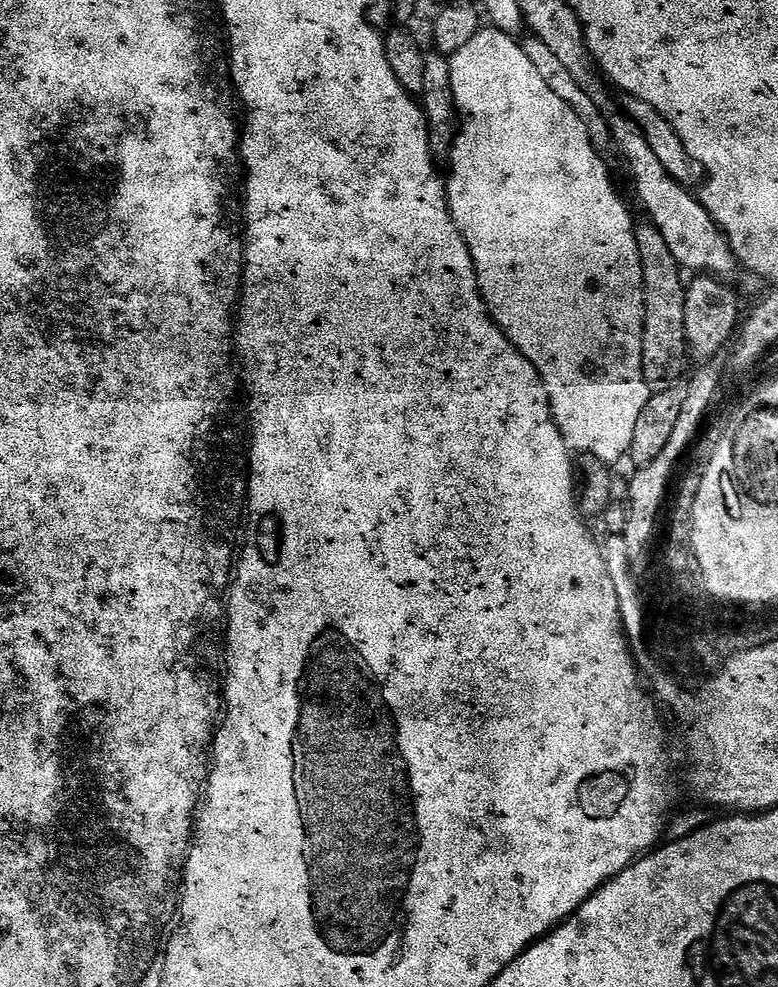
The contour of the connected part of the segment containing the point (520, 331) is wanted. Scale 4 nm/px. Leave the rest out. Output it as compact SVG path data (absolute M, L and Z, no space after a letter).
M488 26L470 38L466 46L450 56L450 82L452 100L455 103L462 131L453 140L450 149L452 177L446 180L448 205L454 222L464 236L466 246L474 258L478 274L480 297L486 302L492 320L511 340L515 348L535 366L548 391L548 401L552 407L552 416L560 428L564 441L573 453L589 452L595 456L604 456L608 452L631 453L634 442L634 426L642 415L642 406L646 406L650 395L650 385L642 370L642 340L644 338L644 274L642 258L636 228L632 224L632 212L628 204L616 193L616 184L604 165L601 153L592 144L589 130L583 125L578 114L569 104L539 76L530 58L526 58L521 41L510 37L497 28Z

